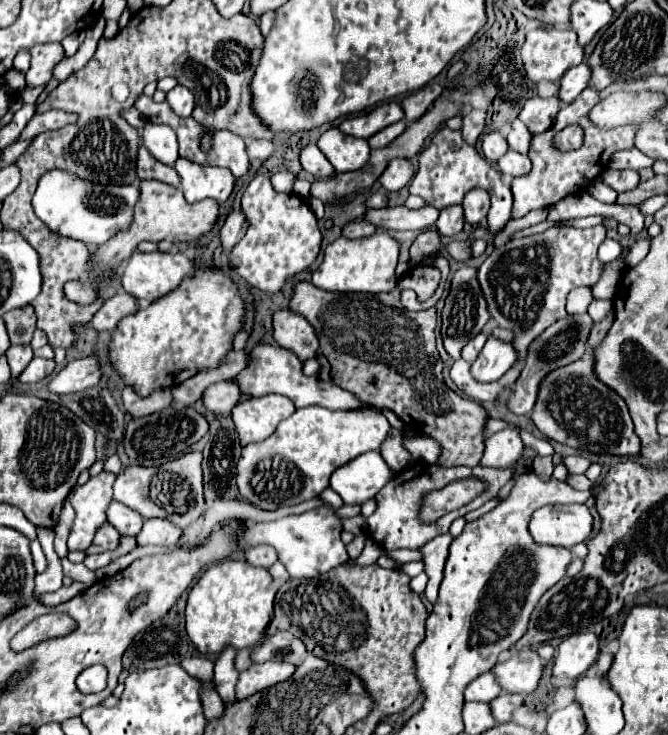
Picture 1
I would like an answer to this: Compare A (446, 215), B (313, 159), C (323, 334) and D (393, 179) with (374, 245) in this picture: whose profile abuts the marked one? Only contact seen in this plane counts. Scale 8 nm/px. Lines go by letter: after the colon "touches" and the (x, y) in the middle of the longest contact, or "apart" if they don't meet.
A: apart
B: apart
C: touches (353, 291)
D: apart

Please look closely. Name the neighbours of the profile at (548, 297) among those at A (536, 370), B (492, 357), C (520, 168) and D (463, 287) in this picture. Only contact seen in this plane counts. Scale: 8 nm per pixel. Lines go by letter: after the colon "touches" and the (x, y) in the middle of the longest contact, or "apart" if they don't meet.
A: touches (540, 333)
B: touches (516, 351)
C: apart
D: touches (483, 293)

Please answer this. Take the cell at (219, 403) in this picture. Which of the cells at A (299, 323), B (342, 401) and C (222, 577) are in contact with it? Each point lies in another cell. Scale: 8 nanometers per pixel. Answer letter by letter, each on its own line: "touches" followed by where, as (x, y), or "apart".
A: apart
B: touches (238, 386)
C: apart

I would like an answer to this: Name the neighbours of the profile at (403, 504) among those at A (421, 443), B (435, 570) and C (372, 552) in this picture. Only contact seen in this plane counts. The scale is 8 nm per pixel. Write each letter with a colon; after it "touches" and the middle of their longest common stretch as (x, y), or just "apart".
A: touches (425, 462)
B: touches (434, 538)
C: touches (376, 542)

